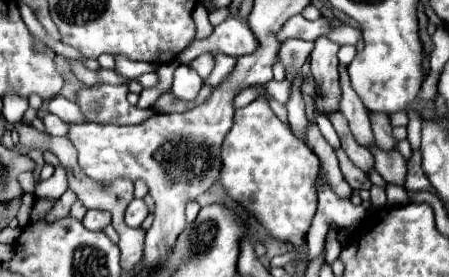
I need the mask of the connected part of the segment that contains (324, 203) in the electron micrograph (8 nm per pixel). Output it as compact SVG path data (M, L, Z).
M322 183L318 191L318 211L312 221L310 233L306 235L308 241L308 261L314 261L324 251L326 231L330 223L336 223L340 229L360 223L366 217L366 209L354 205L350 199L338 197L330 185Z

